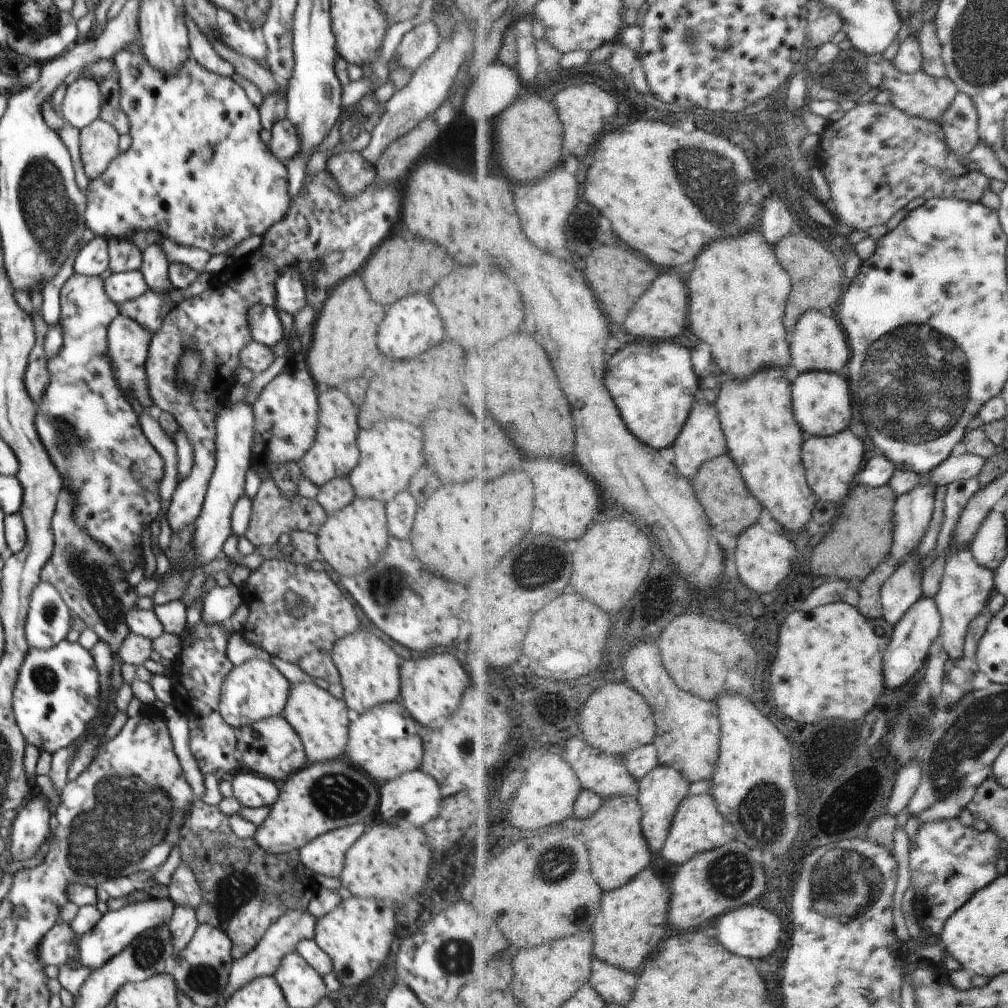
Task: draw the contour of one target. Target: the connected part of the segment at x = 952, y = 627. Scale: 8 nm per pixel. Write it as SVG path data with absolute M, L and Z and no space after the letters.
M970 547L956 548L952 554L948 554L948 562L946 562L935 600L941 616L939 635L943 638L943 647L950 660L962 658L968 624L981 614L994 590L994 571L980 565Z

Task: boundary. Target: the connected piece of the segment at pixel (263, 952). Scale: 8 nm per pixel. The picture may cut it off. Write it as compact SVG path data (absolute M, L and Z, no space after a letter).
M290 909L284 916L280 916L268 930L266 934L262 936L262 940L258 942L256 948L248 952L246 956L235 959L232 963L229 983L224 990L224 995L220 1004L223 1005L225 1001L236 992L242 986L246 986L248 982L252 982L255 978L260 976L273 976L278 970L280 962L286 954L297 952L297 944L301 940L313 939L315 935L315 918L306 909Z

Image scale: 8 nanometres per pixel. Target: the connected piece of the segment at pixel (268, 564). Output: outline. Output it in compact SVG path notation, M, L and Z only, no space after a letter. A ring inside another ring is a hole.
M261 560L240 589L249 608L242 632L248 644L266 650L271 657L297 664L311 678L322 678L330 684L340 683L340 674L332 662L332 651L338 636L344 636L344 632L336 634L336 630L354 630L356 633L361 624L354 606L326 571L314 571L310 565L292 561ZM294 579L306 583L302 596L288 590L288 580Z

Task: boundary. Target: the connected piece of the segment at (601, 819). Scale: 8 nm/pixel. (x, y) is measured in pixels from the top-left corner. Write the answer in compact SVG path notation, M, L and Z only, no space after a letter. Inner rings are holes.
M622 794L605 800L600 812L579 829L587 838L593 871L605 892L628 886L654 862L656 855L650 850L644 834L643 808L638 797Z

